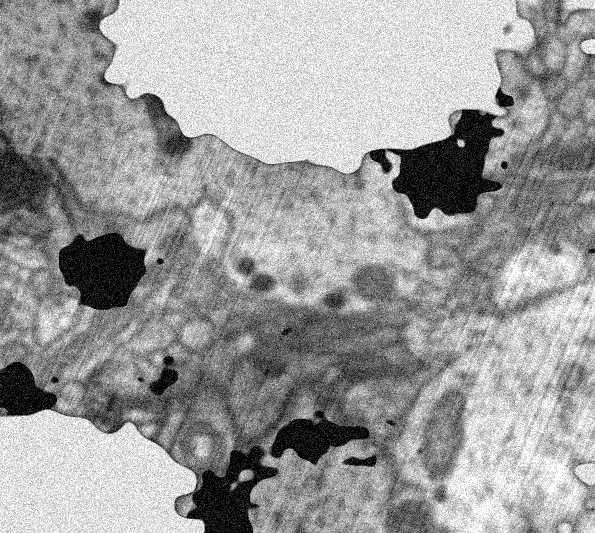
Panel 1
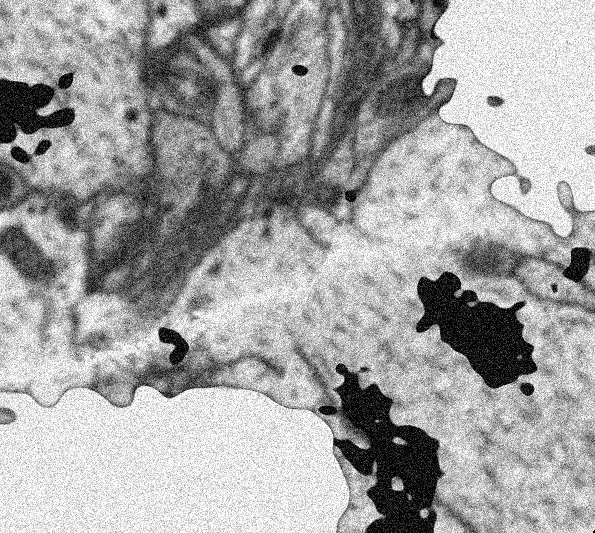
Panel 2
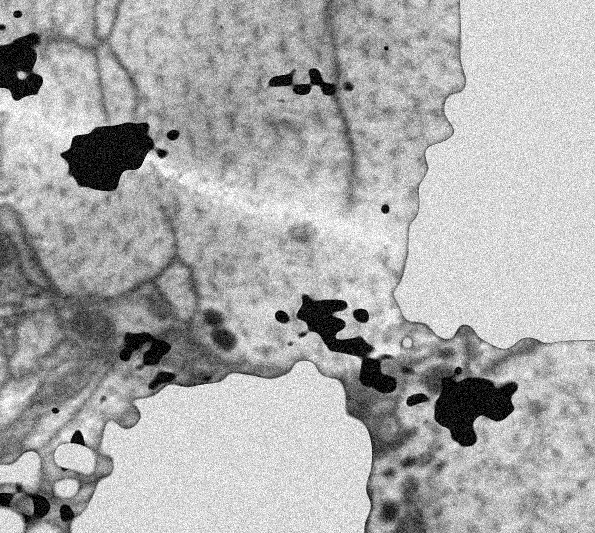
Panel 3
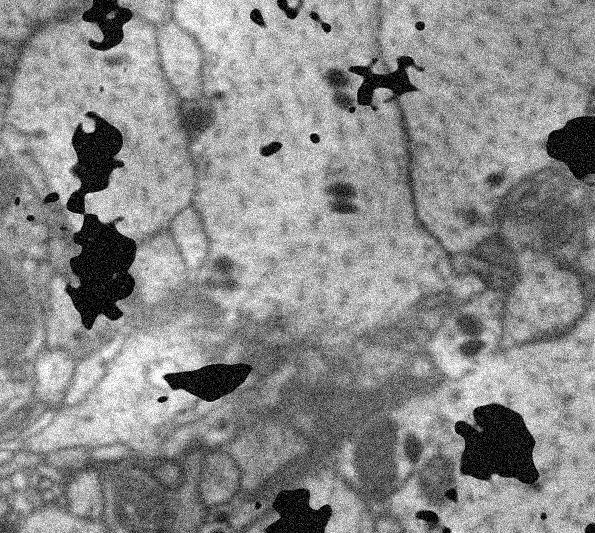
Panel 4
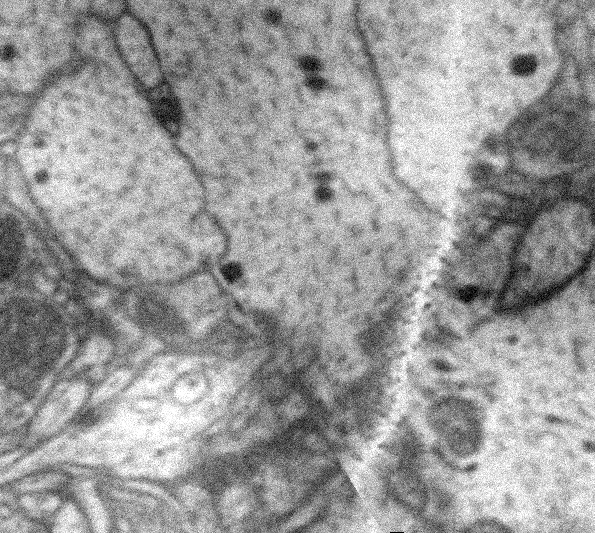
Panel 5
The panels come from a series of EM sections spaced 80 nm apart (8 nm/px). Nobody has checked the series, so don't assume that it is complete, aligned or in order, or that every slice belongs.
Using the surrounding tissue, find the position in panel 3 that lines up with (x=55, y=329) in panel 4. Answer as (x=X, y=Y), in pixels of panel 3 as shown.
(x=18, y=372)

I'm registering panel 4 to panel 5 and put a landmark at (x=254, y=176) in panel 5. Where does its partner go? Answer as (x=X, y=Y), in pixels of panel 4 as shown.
(x=253, y=189)

